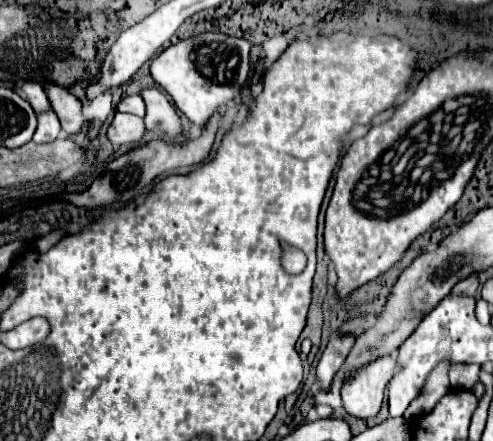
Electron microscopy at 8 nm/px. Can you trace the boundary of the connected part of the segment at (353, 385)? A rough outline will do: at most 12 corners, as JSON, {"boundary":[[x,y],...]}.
{"boundary":[[396,354],[378,358],[342,384],[344,410],[368,420],[380,412],[396,374]]}

